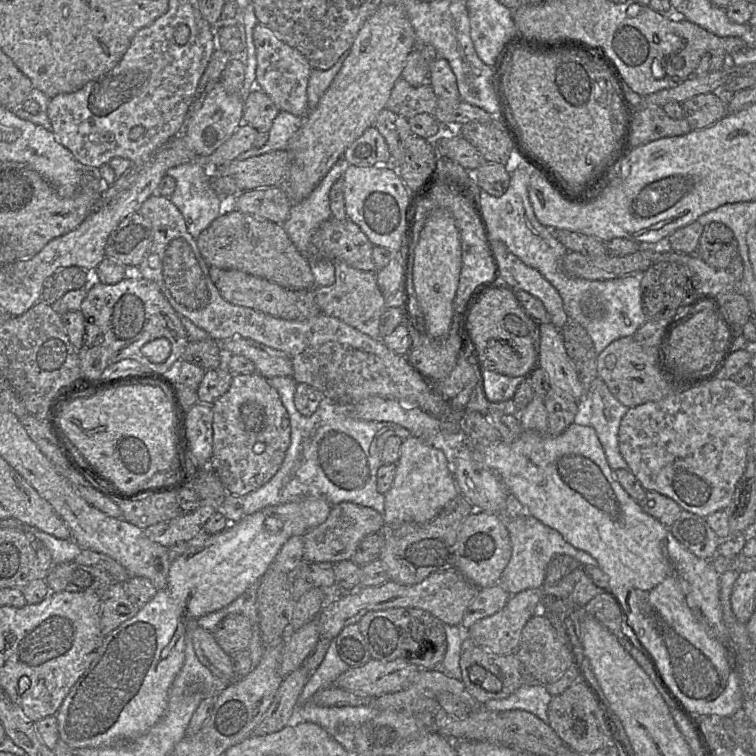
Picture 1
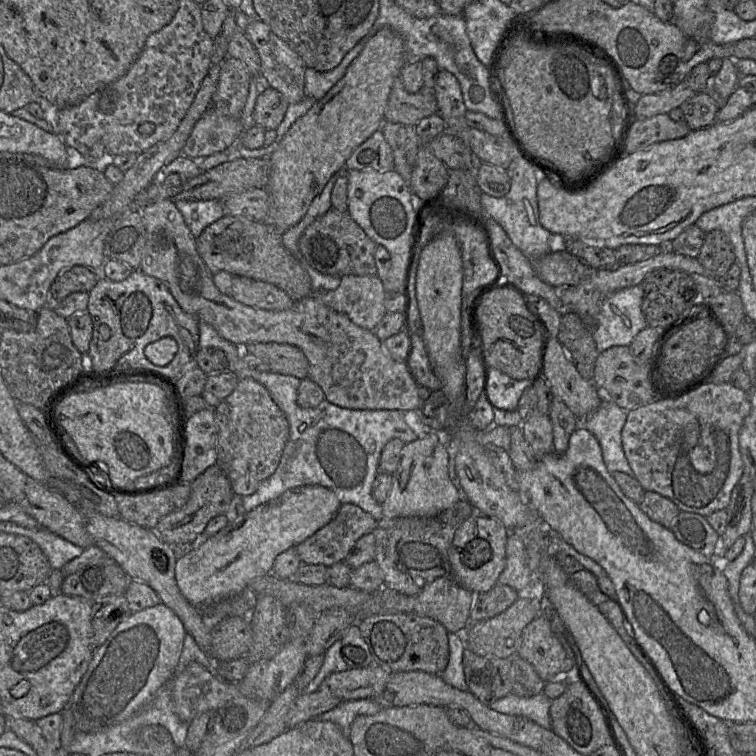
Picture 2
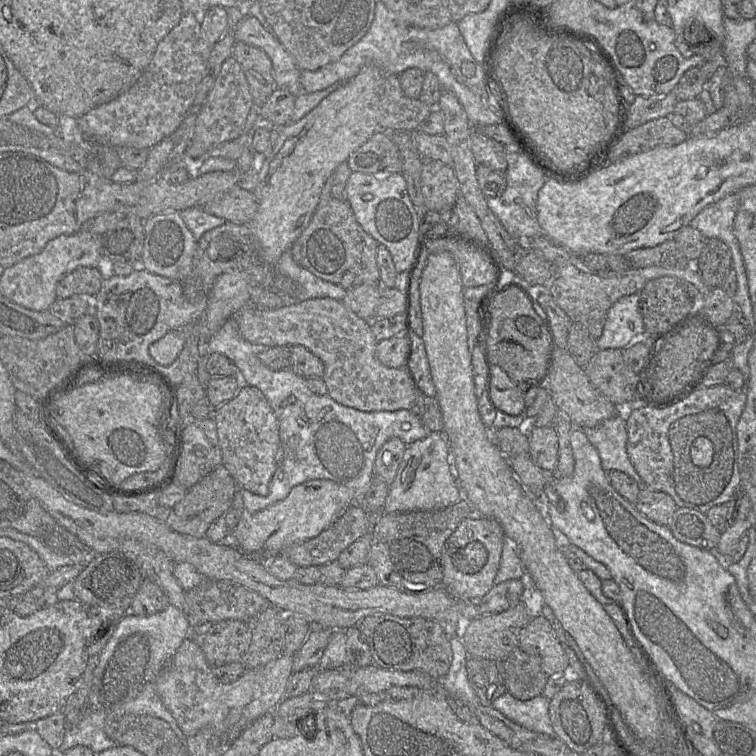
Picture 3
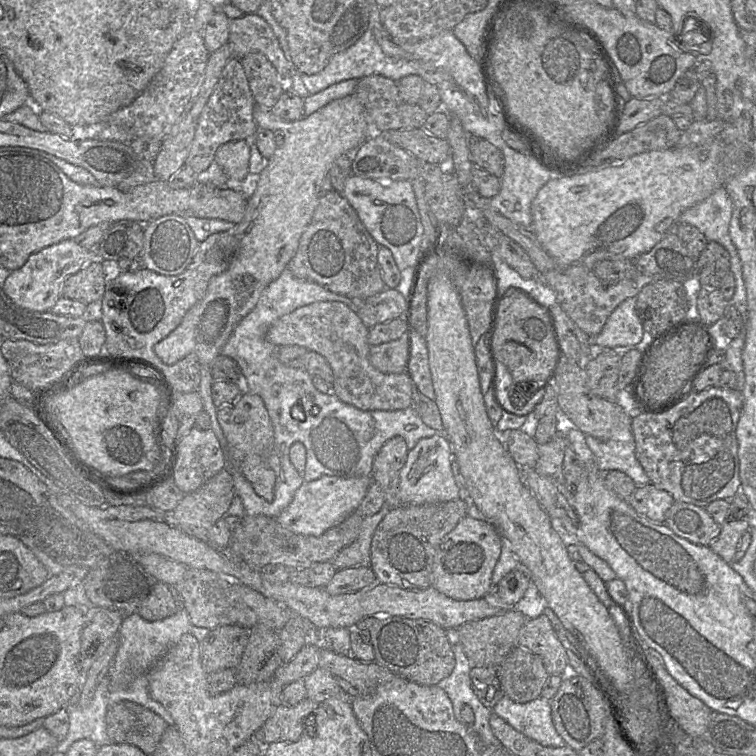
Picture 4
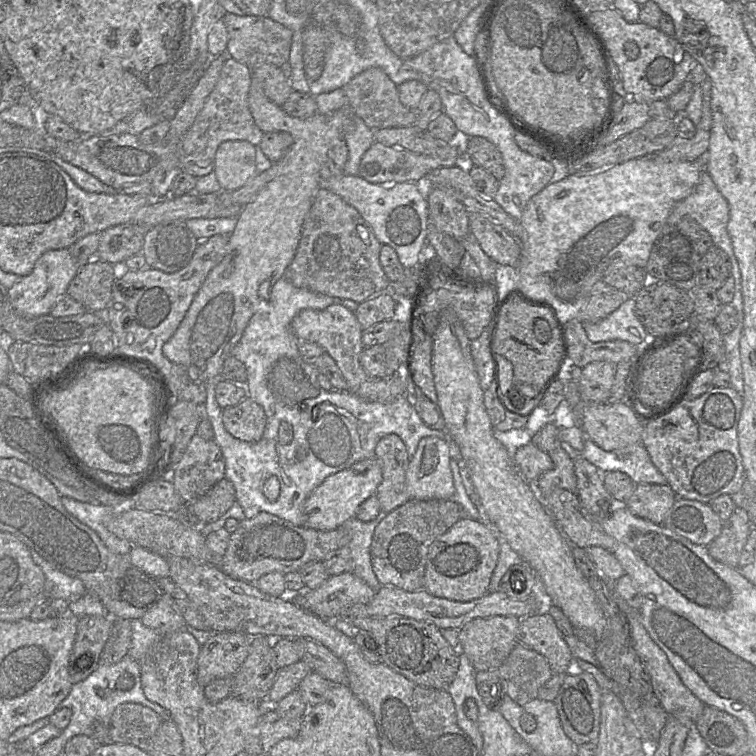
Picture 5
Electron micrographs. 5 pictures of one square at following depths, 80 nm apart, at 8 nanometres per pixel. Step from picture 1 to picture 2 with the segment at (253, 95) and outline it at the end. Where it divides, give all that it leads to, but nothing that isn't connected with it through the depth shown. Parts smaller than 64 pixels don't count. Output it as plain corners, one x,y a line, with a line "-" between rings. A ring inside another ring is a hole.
266,87
257,96
254,121
266,130
275,130
281,124
288,106
288,101
279,91

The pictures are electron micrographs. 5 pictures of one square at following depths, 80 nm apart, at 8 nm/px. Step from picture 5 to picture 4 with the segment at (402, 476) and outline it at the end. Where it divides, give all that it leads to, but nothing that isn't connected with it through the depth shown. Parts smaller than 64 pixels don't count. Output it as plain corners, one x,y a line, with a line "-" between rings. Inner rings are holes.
395,436
386,441
373,461
371,478
384,492
385,505
389,508
400,504
399,481
408,454
405,440

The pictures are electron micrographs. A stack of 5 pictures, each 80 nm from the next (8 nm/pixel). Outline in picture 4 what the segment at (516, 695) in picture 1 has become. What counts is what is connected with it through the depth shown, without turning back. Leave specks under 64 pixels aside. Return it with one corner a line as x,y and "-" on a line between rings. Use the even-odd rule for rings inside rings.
505,694
492,710
515,730
543,746
566,745
554,727
550,700
540,696
526,703
518,703

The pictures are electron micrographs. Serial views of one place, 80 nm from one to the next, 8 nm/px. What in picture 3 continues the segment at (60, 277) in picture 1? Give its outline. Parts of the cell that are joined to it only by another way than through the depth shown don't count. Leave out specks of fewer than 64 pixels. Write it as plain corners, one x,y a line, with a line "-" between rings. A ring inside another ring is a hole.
78,267
57,283
57,299
66,299
75,295
96,296
102,282
103,277
98,268

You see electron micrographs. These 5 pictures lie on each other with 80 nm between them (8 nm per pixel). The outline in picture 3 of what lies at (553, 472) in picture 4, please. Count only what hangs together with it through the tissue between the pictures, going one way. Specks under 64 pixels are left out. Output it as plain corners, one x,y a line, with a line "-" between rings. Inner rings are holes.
554,426
534,427
528,436
528,442
534,464
554,472
558,463
558,437

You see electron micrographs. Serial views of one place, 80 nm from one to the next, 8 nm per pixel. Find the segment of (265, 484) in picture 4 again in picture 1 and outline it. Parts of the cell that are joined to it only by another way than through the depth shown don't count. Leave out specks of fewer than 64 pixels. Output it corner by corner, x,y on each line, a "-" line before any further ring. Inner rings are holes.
259,373
234,374
228,391
212,405
213,452
208,467
213,470
228,494
245,496
266,484
279,470
290,445
291,428
288,413
280,396
267,378

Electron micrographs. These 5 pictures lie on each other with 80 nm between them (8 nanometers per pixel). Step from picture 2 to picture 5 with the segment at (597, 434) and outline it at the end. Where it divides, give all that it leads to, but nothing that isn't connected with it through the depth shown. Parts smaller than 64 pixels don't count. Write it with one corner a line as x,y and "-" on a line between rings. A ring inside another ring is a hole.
585,438
580,456
596,466
602,474
620,471
627,474
635,484
667,484
642,443
605,451
591,439

